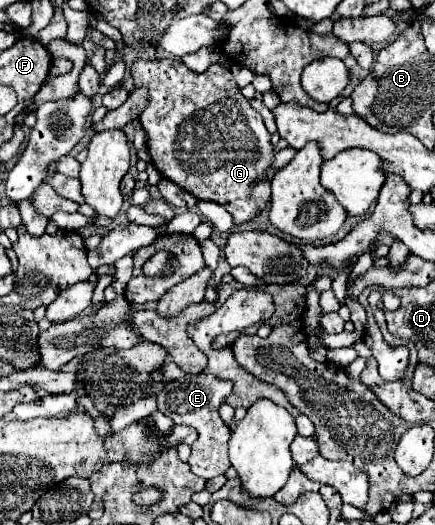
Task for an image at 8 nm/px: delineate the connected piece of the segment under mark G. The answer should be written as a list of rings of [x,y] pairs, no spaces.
[[[168,57],[136,61],[132,65],[132,79],[136,89],[148,89],[148,103],[142,109],[140,123],[148,137],[148,153],[160,175],[192,193],[196,199],[220,203],[234,217],[234,225],[256,221],[270,203],[270,179],[264,175],[270,171],[276,153],[270,131],[266,129],[260,113],[256,113],[248,99],[240,93],[230,69],[220,63],[212,63],[204,73],[194,73],[180,59]]]

